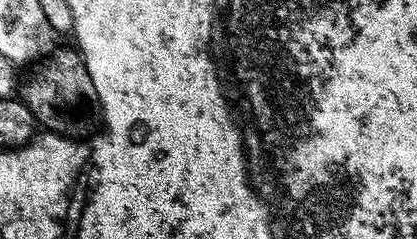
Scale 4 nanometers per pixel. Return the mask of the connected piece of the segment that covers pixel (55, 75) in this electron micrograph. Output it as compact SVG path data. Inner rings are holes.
M56 46L55 50L38 64L35 70L39 71L33 72L27 80L22 80L21 98L33 113L40 128L83 141L94 136L100 126L101 111L97 106L99 98L83 56L78 50L68 47Z

